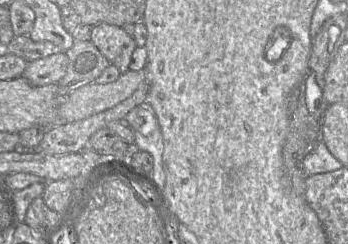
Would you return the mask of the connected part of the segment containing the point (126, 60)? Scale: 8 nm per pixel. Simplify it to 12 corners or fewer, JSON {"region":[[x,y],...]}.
{"region":[[122,27],[90,29],[90,40],[122,74],[137,46]]}

